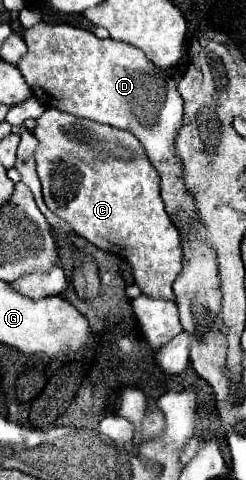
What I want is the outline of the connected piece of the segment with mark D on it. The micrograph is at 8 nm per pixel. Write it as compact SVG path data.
M37 23L25 29L23 39L29 51L17 67L33 89L33 95L45 107L131 131L143 143L151 165L159 171L161 197L183 241L183 271L175 279L173 291L181 323L185 331L191 331L197 339L191 345L191 365L213 387L217 399L225 399L229 379L225 377L225 337L217 329L221 309L219 271L215 251L203 241L205 229L195 213L193 197L185 189L181 161L175 157L175 135L183 125L183 99L177 93L177 83L167 71L155 67L135 45L99 39L87 29Z

